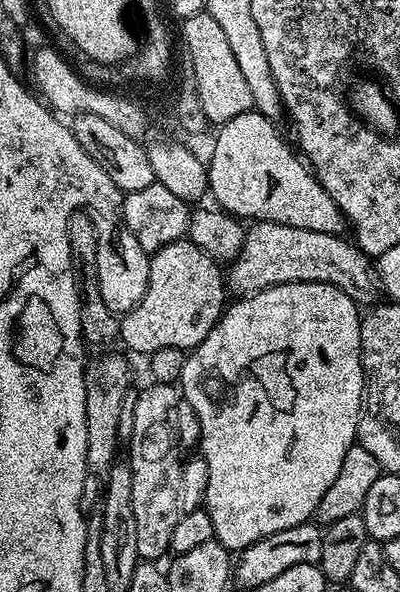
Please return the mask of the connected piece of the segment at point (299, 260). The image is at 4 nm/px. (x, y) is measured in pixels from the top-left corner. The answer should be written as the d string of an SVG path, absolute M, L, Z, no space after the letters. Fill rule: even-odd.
M255 222L246 227L247 235L243 241L241 252L229 266L229 290L235 296L256 294L268 290L270 286L280 286L290 282L320 282L341 288L357 304L374 303L375 297L381 294L381 283L377 277L376 267L354 241L338 238L327 230L310 230L309 228L293 228L289 224L276 222Z

